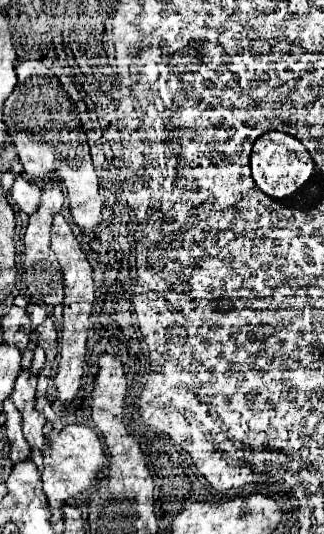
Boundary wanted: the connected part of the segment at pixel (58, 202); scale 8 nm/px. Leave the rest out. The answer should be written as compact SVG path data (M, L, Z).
M46 184L42 190L42 204L38 208L38 212L34 216L30 216L28 220L28 228L24 234L24 278L26 278L26 288L30 294L30 302L38 302L44 304L48 310L52 310L54 306L62 304L64 300L64 280L62 280L62 268L56 260L56 254L50 248L50 228L52 228L52 220L58 212L62 212L62 190L58 184Z

